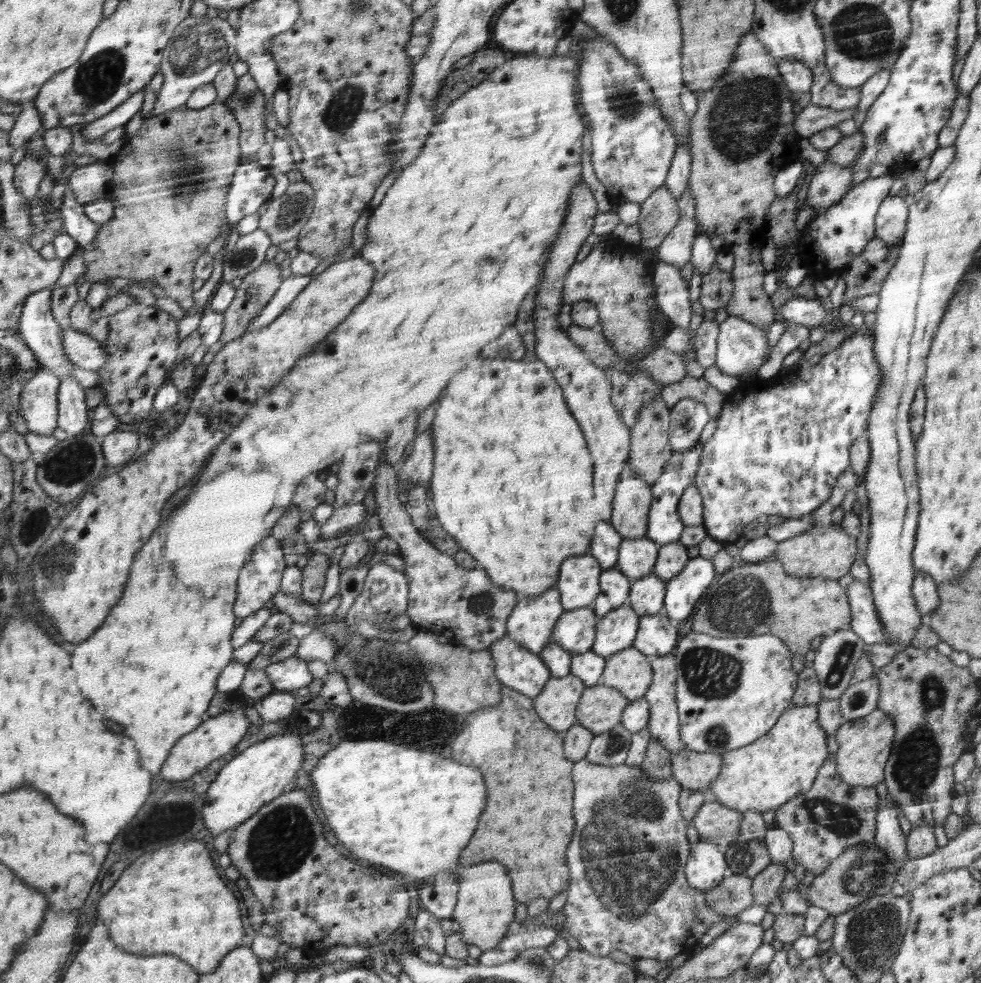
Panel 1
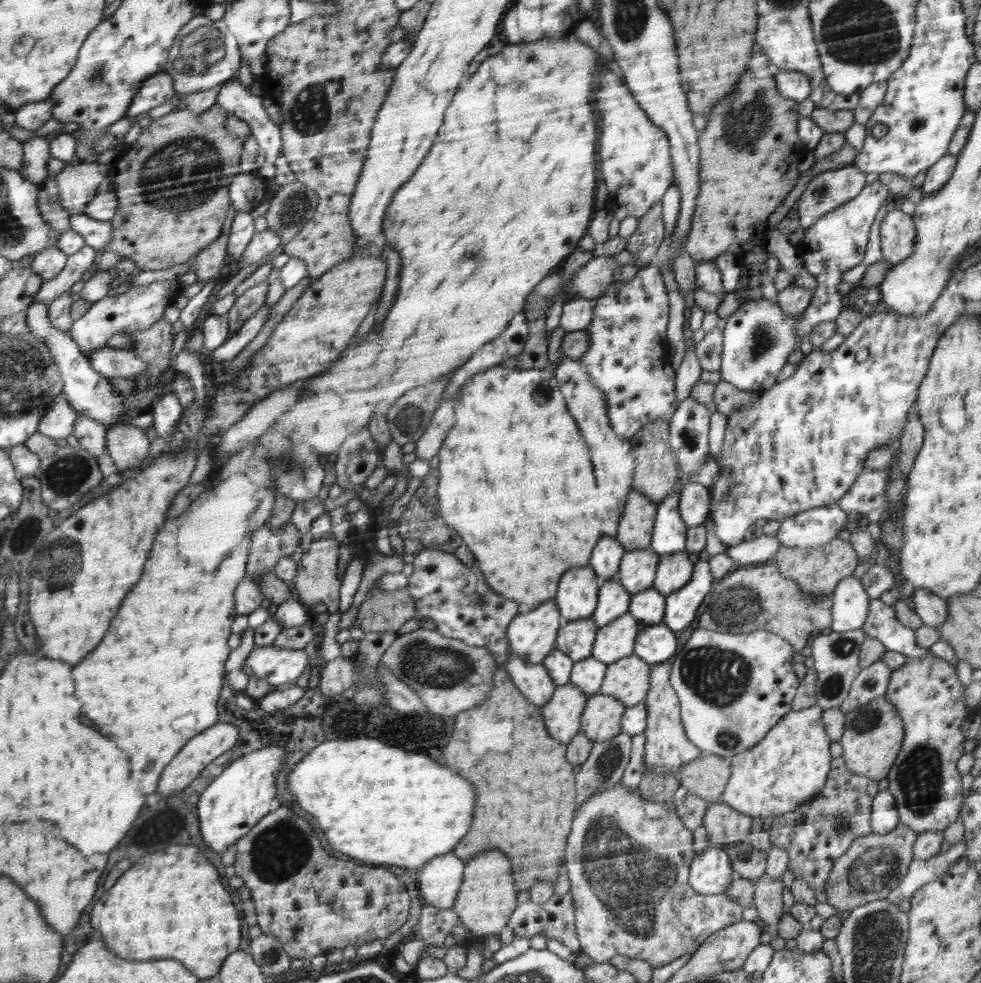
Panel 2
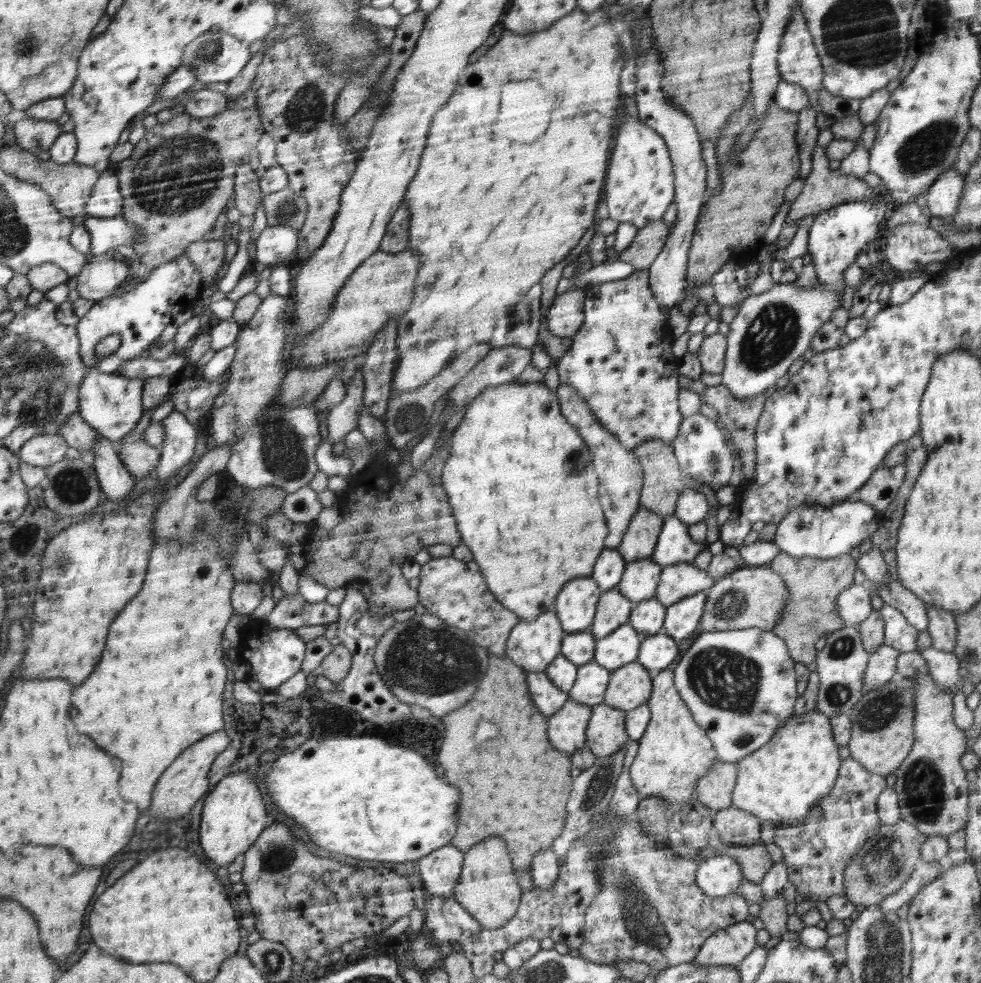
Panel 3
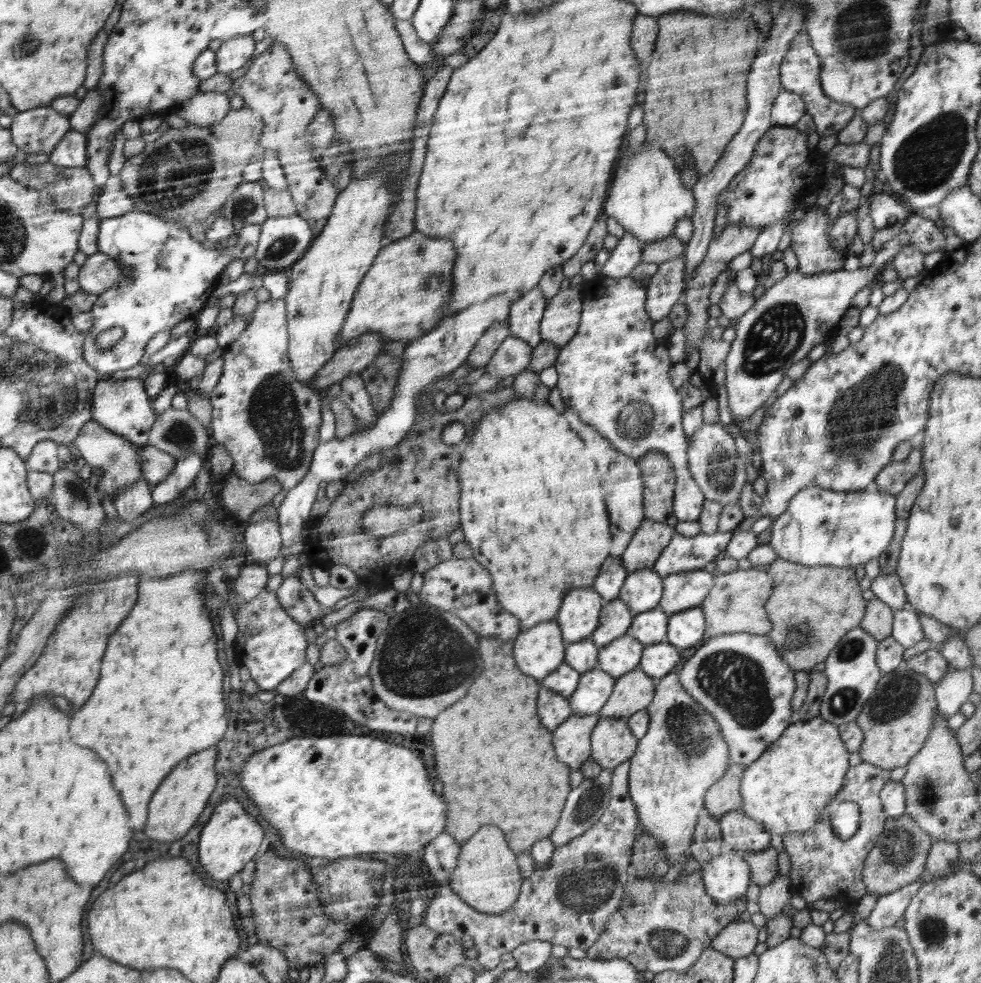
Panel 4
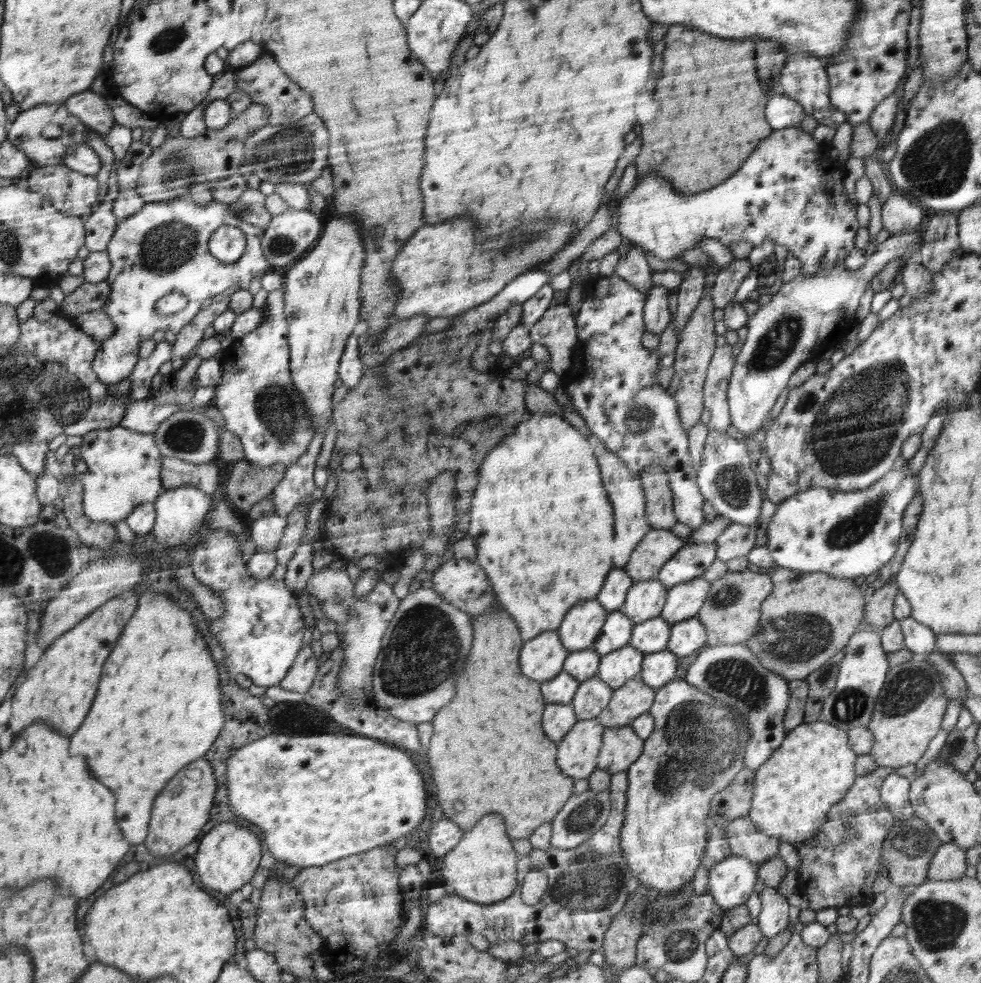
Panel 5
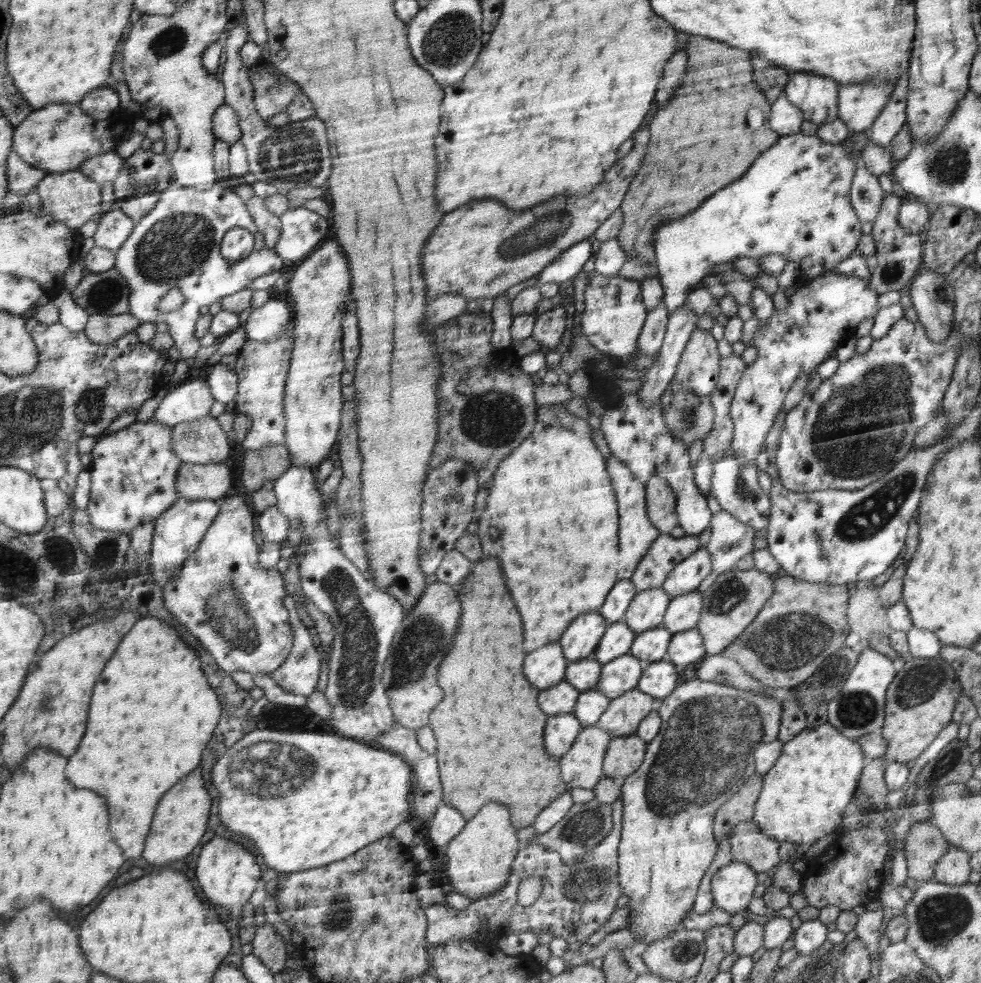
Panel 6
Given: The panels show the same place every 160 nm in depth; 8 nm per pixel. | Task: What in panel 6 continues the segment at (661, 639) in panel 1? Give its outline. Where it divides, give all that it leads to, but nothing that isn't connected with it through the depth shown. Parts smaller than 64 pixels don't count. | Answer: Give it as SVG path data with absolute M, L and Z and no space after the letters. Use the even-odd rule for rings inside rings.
M666 658L662 661L651 662L645 665L638 688L661 701L674 692L676 684L678 684L676 664L671 663Z

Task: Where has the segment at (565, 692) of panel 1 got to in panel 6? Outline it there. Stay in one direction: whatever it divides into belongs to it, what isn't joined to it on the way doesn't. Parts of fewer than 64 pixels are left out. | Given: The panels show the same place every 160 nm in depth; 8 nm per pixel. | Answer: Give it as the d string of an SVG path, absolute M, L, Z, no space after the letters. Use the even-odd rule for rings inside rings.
M597 725L583 727L569 752L559 758L563 782L572 790L594 790L604 778L603 761L612 738Z

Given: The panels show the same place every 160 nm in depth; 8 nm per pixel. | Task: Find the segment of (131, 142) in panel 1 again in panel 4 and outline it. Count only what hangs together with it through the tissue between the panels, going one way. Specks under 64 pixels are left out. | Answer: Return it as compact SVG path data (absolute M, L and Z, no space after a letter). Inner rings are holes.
M244 106L241 109L230 109L220 122L211 126L189 124L181 129L170 128L159 139L149 142L141 155L127 161L121 171L120 177L126 192L134 196L137 202L135 210L154 211L186 225L192 221L210 224L216 218L216 211L245 181L244 174L248 174L248 166L256 162L256 155L262 150L260 137L263 136L265 126L263 114Z

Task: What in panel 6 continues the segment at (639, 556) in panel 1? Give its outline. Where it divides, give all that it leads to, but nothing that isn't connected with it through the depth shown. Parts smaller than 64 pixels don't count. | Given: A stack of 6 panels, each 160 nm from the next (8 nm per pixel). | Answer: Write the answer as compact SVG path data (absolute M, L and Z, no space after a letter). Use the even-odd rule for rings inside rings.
M662 587L637 592L624 613L623 621L636 634L647 632L662 625L671 601L672 597Z

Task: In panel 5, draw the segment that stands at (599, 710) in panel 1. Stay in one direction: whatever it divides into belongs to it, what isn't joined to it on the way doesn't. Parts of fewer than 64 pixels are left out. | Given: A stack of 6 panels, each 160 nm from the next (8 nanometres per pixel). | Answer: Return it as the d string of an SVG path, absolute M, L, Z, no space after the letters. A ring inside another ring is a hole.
M631 726L607 727L598 756L599 770L612 776L626 773L643 754L645 745L646 740L640 738Z

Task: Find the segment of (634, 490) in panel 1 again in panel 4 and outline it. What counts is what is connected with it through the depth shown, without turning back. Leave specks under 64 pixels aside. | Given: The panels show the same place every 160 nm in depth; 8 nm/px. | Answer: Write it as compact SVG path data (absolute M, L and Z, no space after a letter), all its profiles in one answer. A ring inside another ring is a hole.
M644 519L620 556L625 570L632 573L654 569L656 559L674 533L675 527L668 526L667 523Z

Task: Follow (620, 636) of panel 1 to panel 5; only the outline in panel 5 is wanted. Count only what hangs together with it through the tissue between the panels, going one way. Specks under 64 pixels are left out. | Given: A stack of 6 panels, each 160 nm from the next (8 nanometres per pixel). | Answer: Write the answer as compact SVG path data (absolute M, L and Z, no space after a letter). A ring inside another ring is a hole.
M630 645L605 654L600 665L600 678L607 682L608 686L619 689L638 676L645 656L643 651Z

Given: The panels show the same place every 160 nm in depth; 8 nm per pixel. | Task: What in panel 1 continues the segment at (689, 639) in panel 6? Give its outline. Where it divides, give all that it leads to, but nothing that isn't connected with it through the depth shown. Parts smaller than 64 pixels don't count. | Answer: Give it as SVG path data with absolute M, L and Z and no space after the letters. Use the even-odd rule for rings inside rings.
M698 555L687 562L678 577L666 582L666 602L662 612L673 620L684 620L692 614L704 591L713 583L712 560Z

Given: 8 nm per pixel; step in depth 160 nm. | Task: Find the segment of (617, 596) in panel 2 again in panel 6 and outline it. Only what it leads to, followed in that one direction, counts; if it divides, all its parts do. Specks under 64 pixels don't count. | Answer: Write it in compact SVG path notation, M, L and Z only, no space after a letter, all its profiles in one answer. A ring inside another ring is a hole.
M623 620L609 623L593 654L596 661L606 664L631 652L636 632Z

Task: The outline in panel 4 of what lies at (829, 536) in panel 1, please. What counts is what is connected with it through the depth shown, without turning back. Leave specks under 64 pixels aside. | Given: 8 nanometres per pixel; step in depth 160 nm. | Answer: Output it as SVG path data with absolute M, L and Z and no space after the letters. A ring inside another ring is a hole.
M779 556L766 569L768 574L776 578L776 594L772 594L772 602L766 604L768 618L776 626L767 635L775 642L779 653L790 667L797 671L810 671L816 664L827 660L847 633L860 626L867 606L858 588L858 580L850 569L820 565L804 566Z

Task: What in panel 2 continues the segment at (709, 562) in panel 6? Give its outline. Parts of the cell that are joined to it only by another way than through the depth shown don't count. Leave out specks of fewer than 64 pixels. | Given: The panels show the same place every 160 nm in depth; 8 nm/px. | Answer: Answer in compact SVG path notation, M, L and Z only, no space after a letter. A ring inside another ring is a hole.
M676 489L666 500L657 503L650 548L662 557L686 551L688 526L679 513L680 495L681 490Z

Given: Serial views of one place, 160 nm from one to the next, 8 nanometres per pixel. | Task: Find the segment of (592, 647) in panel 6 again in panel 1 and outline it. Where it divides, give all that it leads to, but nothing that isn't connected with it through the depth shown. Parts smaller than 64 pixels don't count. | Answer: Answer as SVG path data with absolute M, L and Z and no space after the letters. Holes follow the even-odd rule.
M588 552L579 557L570 557L564 562L564 574L560 576L559 590L564 612L584 607L593 608L598 592L598 576L602 568L599 559Z

